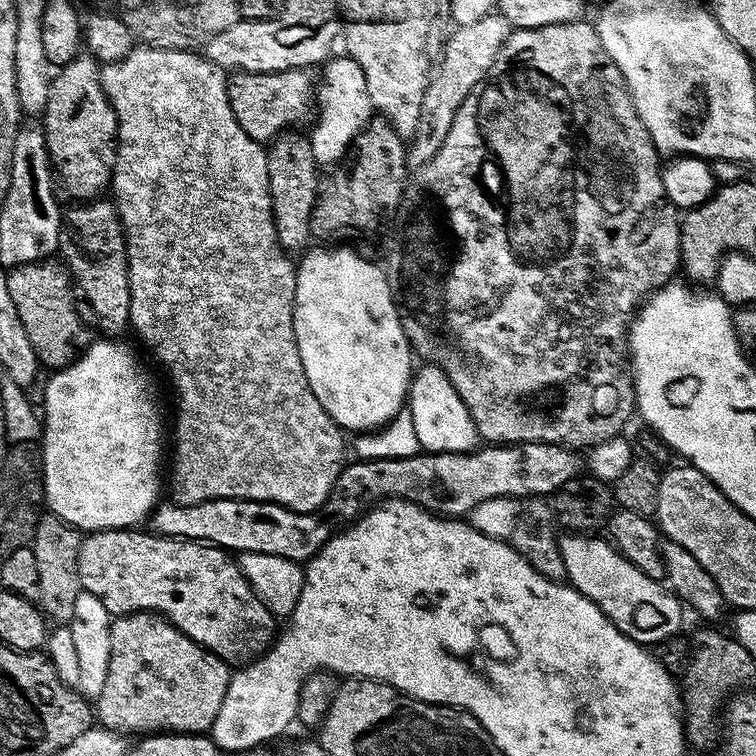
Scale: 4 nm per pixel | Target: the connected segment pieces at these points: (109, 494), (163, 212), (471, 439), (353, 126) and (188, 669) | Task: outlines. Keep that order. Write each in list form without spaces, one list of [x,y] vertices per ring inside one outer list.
[[[100,338],[97,344],[81,351],[71,364],[65,368],[53,371],[44,388],[44,412],[42,411],[42,451],[44,454],[44,504],[51,515],[65,520],[71,528],[81,533],[106,531],[108,529],[135,529],[149,519],[150,513],[156,507],[160,496],[160,439],[165,439],[166,432],[160,429],[160,408],[152,397],[152,384],[148,381],[148,372],[140,365],[140,360],[116,338]]]
[[[135,46],[135,47],[132,47],[132,49],[131,49],[131,50],[130,50],[130,52],[129,52],[129,53],[128,53],[128,54],[126,54],[126,56],[125,56],[125,57],[124,57],[124,58],[122,58],[122,59],[121,59],[121,60],[120,60],[120,61],[114,61],[114,62],[112,62],[112,63],[105,63],[105,64],[104,64],[104,65],[103,65],[103,67],[101,67],[101,68],[100,68],[100,69],[99,69],[99,71],[100,71],[100,82],[101,82],[101,88],[102,88],[102,90],[104,90],[104,91],[105,91],[105,94],[106,94],[106,95],[107,95],[107,96],[108,96],[108,101],[109,101],[109,103],[111,103],[111,104],[112,104],[112,106],[113,106],[113,110],[114,110],[114,114],[115,114],[115,115],[116,115],[116,116],[117,116],[117,138],[116,138],[116,143],[117,143],[117,146],[116,146],[116,150],[117,150],[117,162],[116,162],[116,165],[115,165],[115,166],[114,166],[114,168],[113,168],[113,174],[112,174],[112,180],[111,180],[111,185],[110,185],[110,192],[113,192],[113,194],[112,194],[112,193],[111,193],[111,195],[112,195],[112,196],[113,196],[113,197],[114,197],[114,203],[115,203],[115,206],[116,206],[116,209],[117,209],[117,210],[118,210],[118,214],[119,214],[119,215],[120,215],[120,221],[121,221],[121,222],[122,222],[122,226],[123,226],[123,227],[124,227],[124,241],[125,241],[125,242],[126,242],[126,246],[127,246],[127,247],[128,247],[128,277],[129,277],[129,278],[130,278],[130,328],[131,328],[131,331],[132,331],[132,332],[133,332],[133,333],[134,333],[134,332],[135,332],[135,331],[136,331],[136,336],[137,336],[137,338],[138,338],[138,339],[140,339],[140,340],[141,340],[141,342],[142,342],[142,343],[144,343],[144,344],[145,344],[145,346],[146,346],[146,347],[148,347],[148,348],[149,348],[149,350],[150,350],[150,351],[152,351],[152,356],[153,356],[153,358],[154,358],[154,359],[156,359],[156,360],[157,360],[157,362],[158,362],[158,363],[160,363],[160,364],[161,364],[161,366],[162,366],[162,367],[164,367],[164,372],[165,372],[165,374],[166,374],[166,375],[168,375],[168,380],[169,380],[169,382],[170,382],[170,383],[172,383],[172,384],[173,384],[173,386],[174,386],[174,387],[176,387],[176,429],[174,429],[174,430],[173,430],[173,432],[170,432],[170,440],[171,440],[171,436],[172,436],[172,496],[170,496],[170,500],[171,500],[171,503],[173,503],[173,504],[183,504],[183,505],[186,505],[186,504],[197,504],[197,503],[198,503],[198,502],[202,502],[202,501],[203,501],[203,500],[221,500],[221,499],[222,499],[222,498],[234,498],[234,499],[235,499],[235,500],[257,500],[257,501],[258,501],[258,502],[266,502],[266,503],[267,503],[267,504],[277,504],[277,505],[278,505],[278,506],[282,506],[282,507],[283,507],[283,508],[289,508],[289,509],[290,509],[290,510],[294,510],[294,511],[295,511],[295,512],[319,512],[319,510],[320,510],[320,507],[321,507],[321,506],[322,506],[322,505],[324,505],[324,503],[326,503],[326,502],[327,502],[327,501],[328,501],[328,495],[330,495],[330,494],[331,494],[331,492],[332,492],[332,487],[333,487],[333,486],[334,486],[334,482],[335,482],[335,481],[336,481],[336,480],[337,480],[337,479],[338,479],[338,477],[339,477],[339,476],[340,476],[340,471],[341,471],[341,470],[342,470],[342,469],[344,469],[344,468],[345,468],[345,467],[346,467],[346,459],[345,459],[345,460],[344,460],[344,436],[345,436],[345,433],[344,433],[344,432],[343,432],[343,431],[342,431],[342,429],[340,429],[340,428],[339,428],[339,426],[338,426],[338,425],[337,425],[337,424],[335,424],[335,422],[334,422],[334,421],[332,421],[332,419],[331,419],[331,418],[330,418],[330,417],[328,417],[328,415],[327,415],[327,414],[326,414],[326,410],[322,410],[322,406],[321,406],[321,405],[320,405],[320,403],[319,403],[319,402],[318,402],[318,398],[314,398],[314,390],[310,390],[310,382],[309,382],[309,381],[308,381],[308,379],[307,379],[307,378],[306,378],[306,370],[302,370],[302,358],[301,358],[301,357],[300,357],[300,355],[299,355],[299,354],[298,354],[298,346],[297,346],[297,345],[296,345],[296,335],[295,335],[295,334],[294,334],[294,318],[293,318],[293,317],[292,317],[292,303],[293,303],[293,302],[294,302],[294,298],[295,298],[295,297],[296,297],[296,270],[297,270],[297,265],[296,265],[296,264],[295,264],[295,263],[294,263],[294,260],[293,260],[293,257],[292,257],[292,256],[291,256],[291,255],[289,255],[289,253],[287,253],[287,252],[285,252],[285,250],[284,250],[284,247],[283,247],[283,246],[281,246],[281,244],[280,244],[280,243],[279,243],[279,242],[278,242],[278,234],[277,234],[277,233],[276,233],[276,227],[275,227],[275,226],[274,226],[274,218],[273,218],[273,217],[272,217],[272,195],[271,195],[271,194],[270,194],[270,182],[269,182],[269,181],[268,181],[268,153],[267,153],[267,151],[266,151],[266,148],[265,148],[265,145],[264,145],[264,144],[263,144],[263,143],[261,143],[261,141],[258,141],[258,140],[255,140],[255,139],[254,139],[254,138],[250,138],[250,134],[246,134],[246,130],[242,130],[242,126],[238,126],[238,118],[234,118],[234,110],[230,110],[230,102],[229,102],[229,101],[228,101],[228,82],[229,82],[229,77],[228,77],[228,76],[227,76],[227,75],[226,75],[226,72],[225,72],[225,69],[223,69],[223,68],[219,68],[219,67],[218,67],[218,66],[217,66],[217,65],[216,65],[216,64],[215,64],[215,63],[214,63],[214,62],[210,62],[210,61],[209,61],[209,60],[208,60],[208,57],[207,57],[207,56],[205,56],[205,55],[203,55],[203,54],[201,54],[201,53],[200,53],[200,52],[199,52],[199,51],[196,51],[196,50],[181,50],[181,49],[178,49],[178,48],[150,48],[150,47],[147,47],[147,46]]]
[[[424,362],[413,371],[406,410],[413,418],[414,431],[424,452],[471,452],[477,447],[478,437],[470,410],[466,410],[462,398],[458,398],[458,390],[454,390],[450,378],[446,378],[437,364]]]
[[[347,54],[339,55],[333,55],[323,65],[324,77],[318,80],[318,115],[315,117],[316,125],[313,126],[312,132],[310,131],[310,139],[314,158],[320,166],[332,166],[343,161],[356,135],[374,116],[370,94],[366,90],[366,74],[362,74],[362,66],[358,66],[358,62],[354,62]]]
[[[132,612],[128,615],[117,615],[111,621],[110,630],[110,662],[106,673],[106,682],[103,689],[94,700],[94,716],[99,727],[108,728],[112,732],[129,734],[128,732],[140,732],[139,734],[204,734],[209,731],[218,718],[218,710],[222,710],[222,698],[226,698],[228,681],[230,679],[230,668],[222,658],[215,656],[208,649],[204,649],[198,642],[194,642],[186,634],[182,633],[163,616],[154,612]]]

